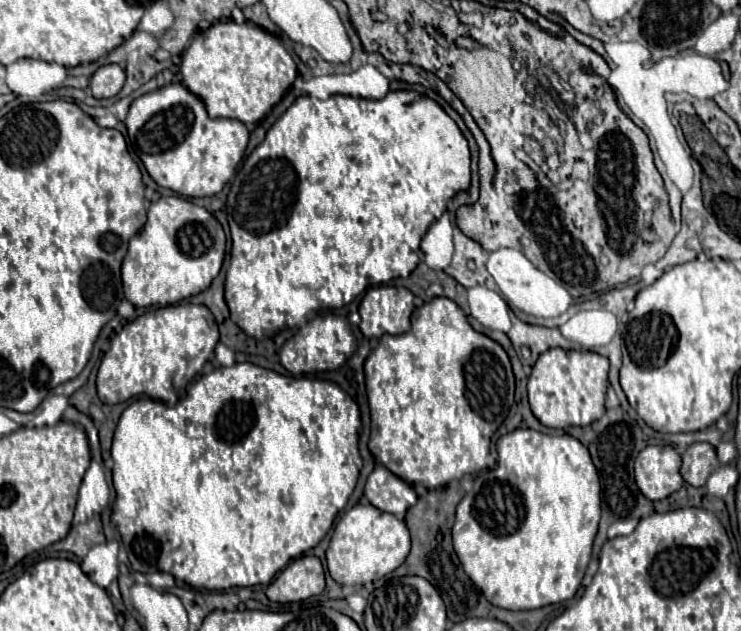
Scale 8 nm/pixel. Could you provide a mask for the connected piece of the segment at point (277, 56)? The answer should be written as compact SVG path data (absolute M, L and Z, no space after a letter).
M224 21L224 23L214 23L208 31L194 35L194 39L190 41L190 45L182 55L180 73L182 73L182 83L206 103L210 117L226 117L226 119L238 119L242 123L256 123L282 99L282 95L296 79L298 67L292 55L266 29L254 23L238 25L234 21Z

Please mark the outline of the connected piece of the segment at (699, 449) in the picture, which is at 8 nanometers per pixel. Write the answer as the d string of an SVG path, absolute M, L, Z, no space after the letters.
M692 443L682 455L682 477L692 487L704 487L706 479L720 469L720 459L710 443Z

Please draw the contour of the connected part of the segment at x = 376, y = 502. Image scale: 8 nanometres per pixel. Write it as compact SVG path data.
M380 463L370 473L364 487L364 495L374 507L392 513L398 519L404 519L408 507L416 503L416 491L412 489L412 485L406 483L404 479L398 479L392 471L382 467Z

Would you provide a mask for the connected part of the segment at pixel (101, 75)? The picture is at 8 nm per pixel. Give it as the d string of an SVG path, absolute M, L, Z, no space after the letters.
M104 65L90 77L90 91L96 99L114 97L124 85L126 73L120 65Z

